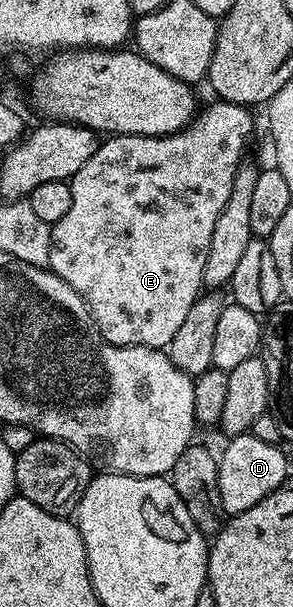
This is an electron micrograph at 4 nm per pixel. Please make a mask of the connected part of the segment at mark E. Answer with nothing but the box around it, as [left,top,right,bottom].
[48,99,254,349]

